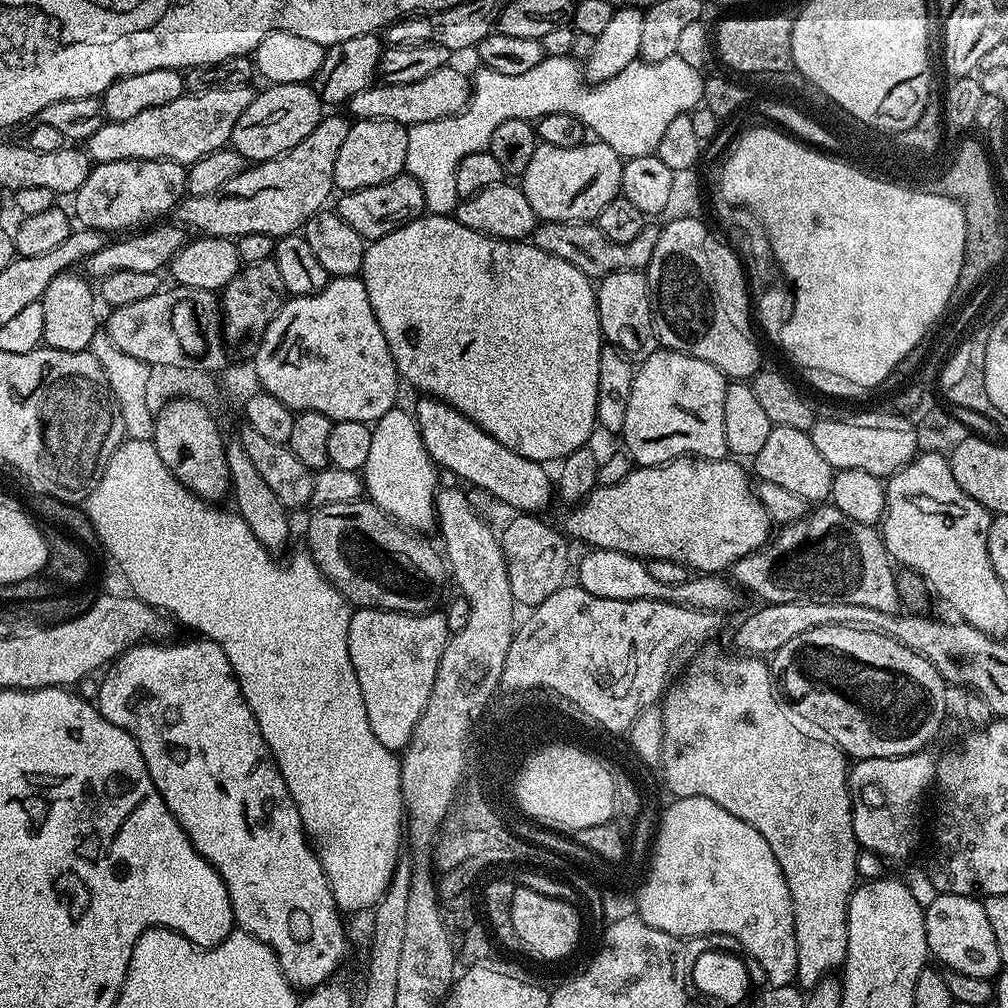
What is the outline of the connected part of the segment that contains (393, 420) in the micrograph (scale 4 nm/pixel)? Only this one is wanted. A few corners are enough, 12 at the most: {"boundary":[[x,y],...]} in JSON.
{"boundary":[[415,415],[375,420],[367,499],[420,534],[436,523],[438,466]]}

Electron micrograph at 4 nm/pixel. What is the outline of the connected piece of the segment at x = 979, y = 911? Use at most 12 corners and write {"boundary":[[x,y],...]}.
{"boundary":[[937,894],[929,953],[948,972],[992,978],[998,942],[983,903]]}

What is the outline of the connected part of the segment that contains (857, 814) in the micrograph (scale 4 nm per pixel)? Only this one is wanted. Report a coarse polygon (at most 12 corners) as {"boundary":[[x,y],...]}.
{"boundary":[[931,751],[851,765],[854,838],[915,850],[936,774]]}

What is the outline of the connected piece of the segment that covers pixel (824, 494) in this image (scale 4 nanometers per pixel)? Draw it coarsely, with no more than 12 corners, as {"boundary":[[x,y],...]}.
{"boundary":[[770,430],[754,457],[763,482],[809,502],[832,495],[834,469],[811,435]]}

